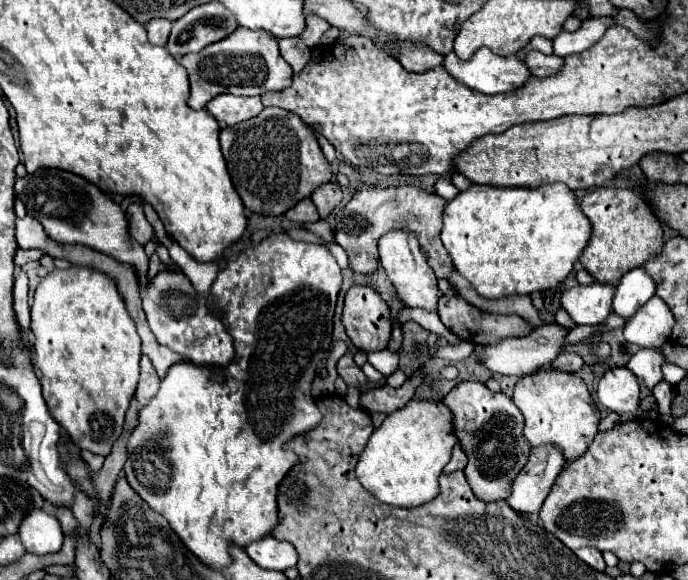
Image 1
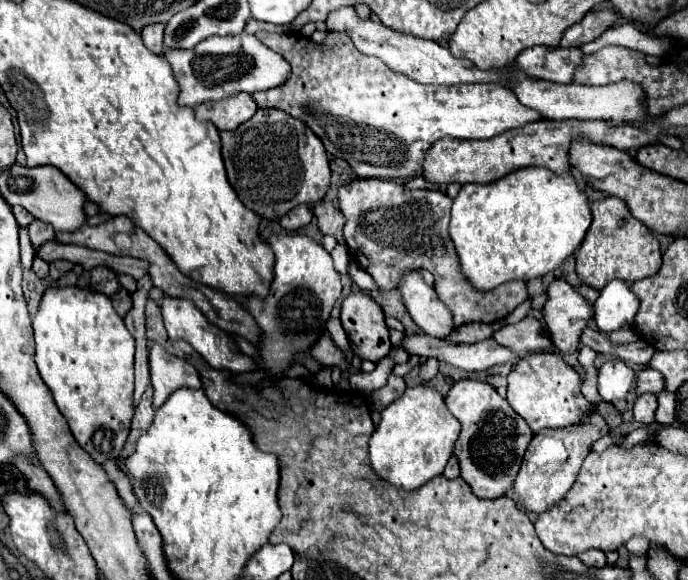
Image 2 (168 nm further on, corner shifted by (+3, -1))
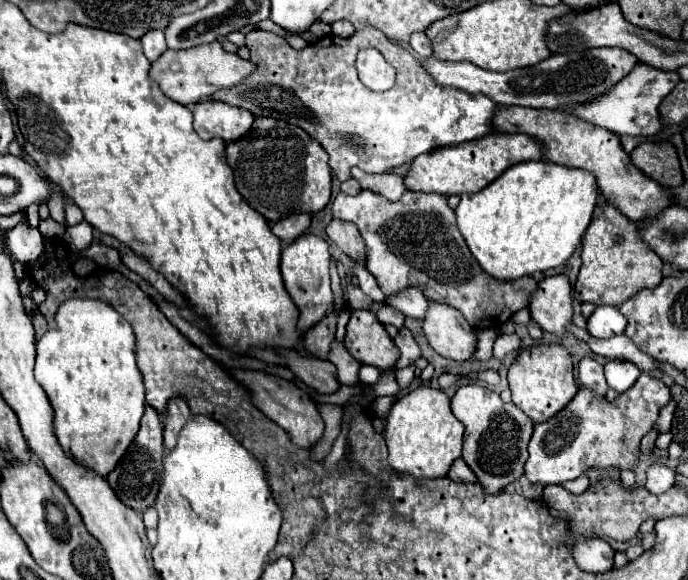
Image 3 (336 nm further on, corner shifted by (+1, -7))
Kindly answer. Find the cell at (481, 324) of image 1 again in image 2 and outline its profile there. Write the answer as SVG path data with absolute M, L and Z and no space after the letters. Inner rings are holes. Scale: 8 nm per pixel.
M378 178L354 180L354 182L340 186L340 190L338 190L338 208L348 218L346 226L344 226L344 240L346 240L348 252L376 280L376 284L382 290L394 290L398 286L404 270L430 270L434 274L436 294L452 310L456 326L470 324L470 322L486 322L486 324L498 322L494 318L504 320L508 314L512 314L512 310L516 306L520 306L524 300L528 300L526 282L520 282L520 280L506 282L504 286L498 286L496 290L490 290L490 292L480 292L480 290L472 288L470 282L466 280L466 276L462 274L462 270L458 274L458 256L456 256L452 238L448 234L450 206L452 206L452 200L440 190L408 190L404 184L400 184L396 180L378 180ZM442 214L444 214L444 220L442 220ZM410 252L412 252L412 266L410 266L410 262L408 264L404 262L410 256ZM398 266L410 266L410 268L398 268Z

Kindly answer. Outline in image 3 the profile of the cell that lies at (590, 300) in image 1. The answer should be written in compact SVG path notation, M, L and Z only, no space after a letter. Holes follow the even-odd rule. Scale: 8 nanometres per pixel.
M564 274L560 276L550 276L546 280L542 280L534 292L534 296L530 298L530 314L532 318L538 322L538 326L550 334L556 334L558 338L566 336L568 334L568 326L572 324L572 314L574 314L574 308L572 308L572 288L570 288L570 282Z

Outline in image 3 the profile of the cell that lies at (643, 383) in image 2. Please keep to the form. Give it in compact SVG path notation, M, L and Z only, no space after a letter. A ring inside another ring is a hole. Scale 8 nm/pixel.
M640 374L636 384L628 392L620 394L614 400L614 404L580 388L578 396L564 410L560 410L552 420L546 420L546 422L534 426L534 434L528 444L530 456L526 460L526 472L524 472L526 478L530 480L530 484L544 488L550 484L564 484L568 480L576 480L590 466L632 468L636 464L636 458L640 452L642 436L652 428L654 420L658 418L660 408L666 406L668 400L670 400L670 388L662 380L652 378L648 374Z

